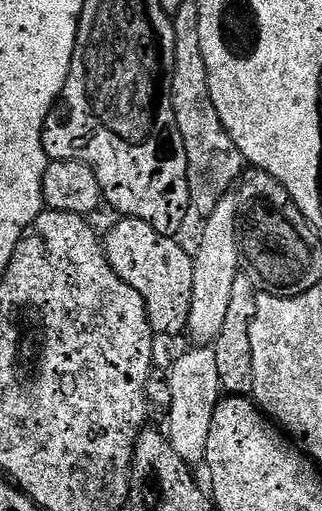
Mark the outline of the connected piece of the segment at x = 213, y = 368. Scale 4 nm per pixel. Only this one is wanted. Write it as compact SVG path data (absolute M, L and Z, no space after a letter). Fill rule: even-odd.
M211 348L188 350L168 374L170 388L173 389L173 403L166 419L168 442L182 456L189 466L196 468L206 456L206 440L210 440L210 420L214 420L216 405L220 403L222 391L218 380L218 364Z

